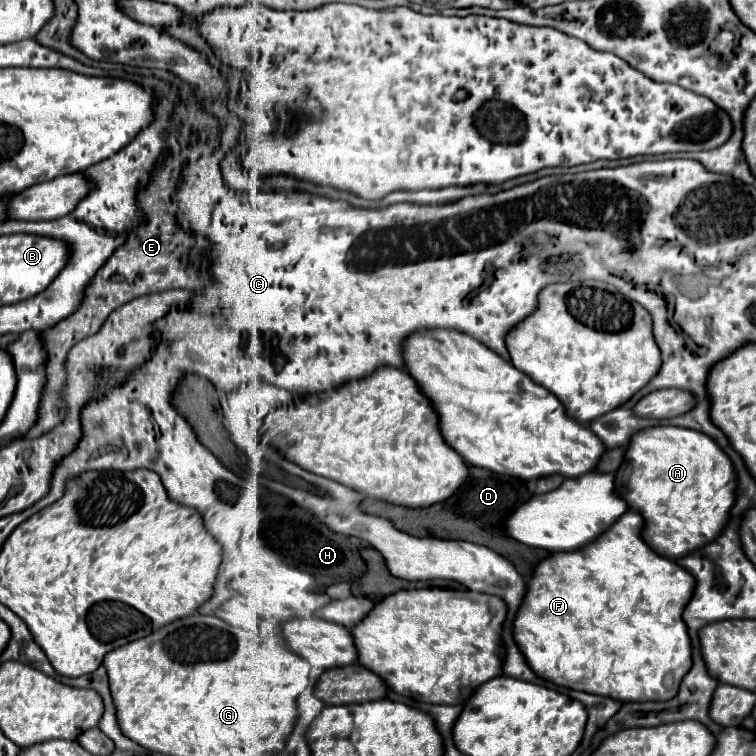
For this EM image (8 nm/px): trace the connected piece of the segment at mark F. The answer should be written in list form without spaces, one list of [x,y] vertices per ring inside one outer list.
[[[628,511],[612,525],[612,529],[606,529],[588,547],[570,551],[570,553],[554,553],[552,557],[538,563],[534,577],[528,583],[524,605],[520,607],[514,621],[514,639],[520,651],[524,653],[528,665],[538,677],[560,687],[568,687],[568,689],[576,689],[576,691],[584,691],[592,695],[602,695],[602,697],[612,697],[624,703],[626,701],[668,701],[668,697],[676,697],[676,689],[680,687],[684,673],[688,673],[688,669],[692,667],[690,637],[688,637],[688,627],[684,625],[684,619],[682,619],[682,609],[692,599],[692,589],[696,589],[696,579],[692,579],[692,573],[686,573],[686,569],[680,567],[676,561],[654,553],[640,535],[642,527],[644,527],[644,519],[640,517],[640,513]]]

